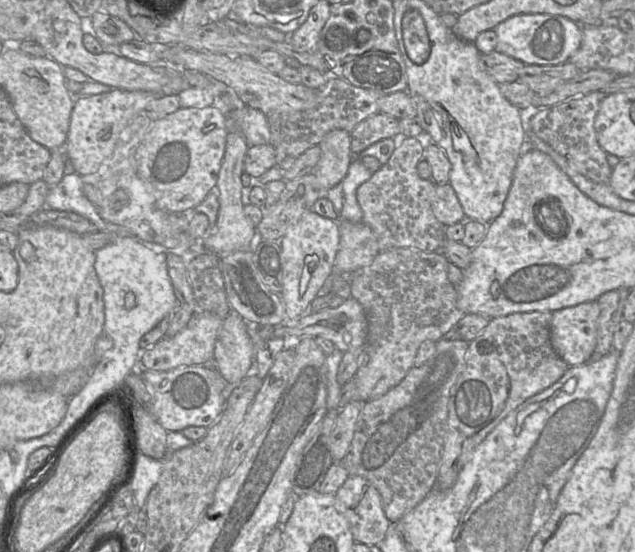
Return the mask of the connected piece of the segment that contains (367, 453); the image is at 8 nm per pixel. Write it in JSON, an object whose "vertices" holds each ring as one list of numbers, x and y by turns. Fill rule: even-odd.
{"vertices":[[441,338,435,342,433,355,421,366,412,367,402,381,388,392,365,402,355,426,348,452,340,463,350,476,369,480,381,495,383,510,396,523,420,503,436,486,442,458,451,388,465,367,468,342]]}

